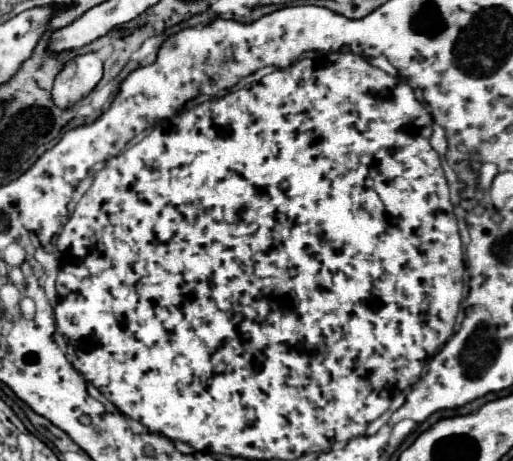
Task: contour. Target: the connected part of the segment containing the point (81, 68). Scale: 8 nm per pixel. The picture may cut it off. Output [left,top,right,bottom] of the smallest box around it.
[52,53,102,109]

